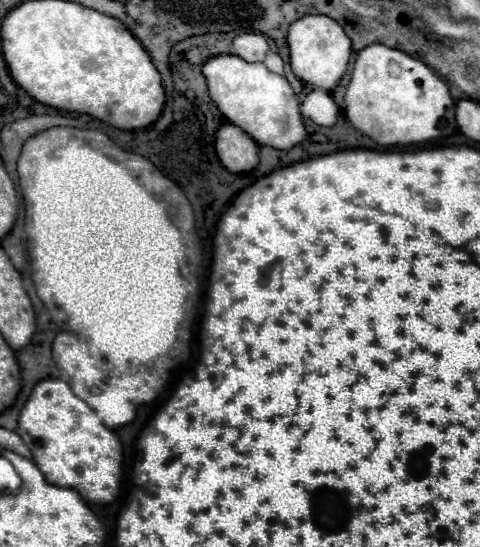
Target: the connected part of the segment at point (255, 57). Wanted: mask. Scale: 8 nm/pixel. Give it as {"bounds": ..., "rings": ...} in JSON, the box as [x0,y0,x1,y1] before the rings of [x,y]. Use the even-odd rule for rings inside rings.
{"bounds":[232,33,270,61],"rings":[[[242,33],[232,41],[232,55],[238,55],[246,61],[264,61],[270,45],[262,33]]]}

